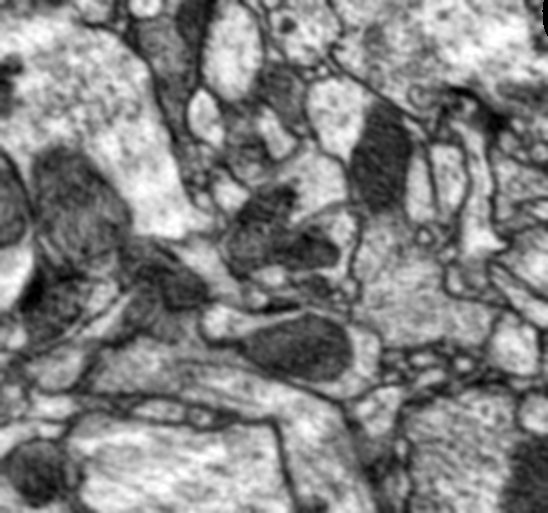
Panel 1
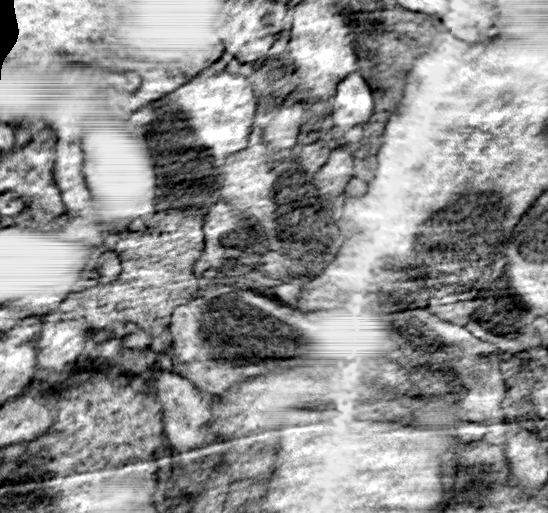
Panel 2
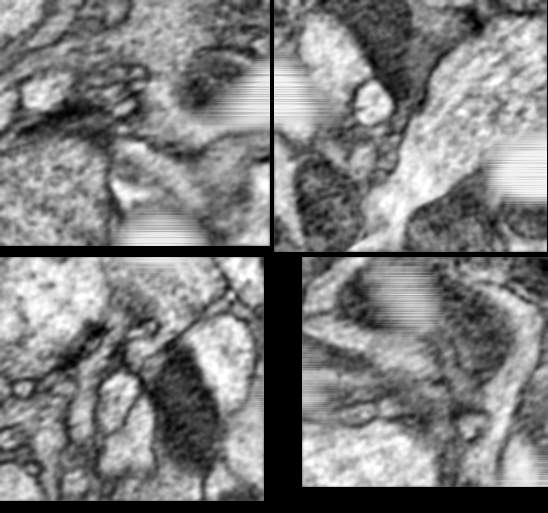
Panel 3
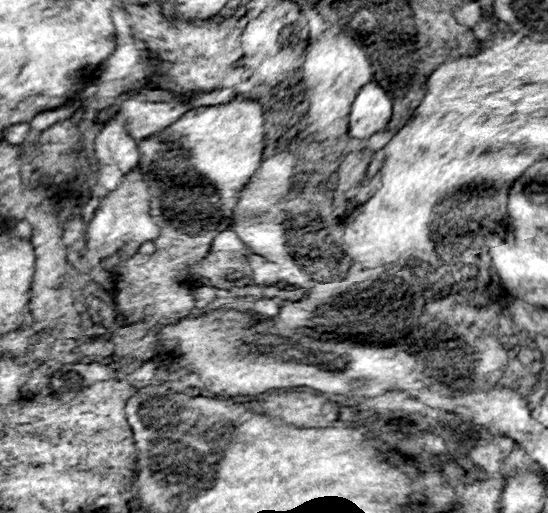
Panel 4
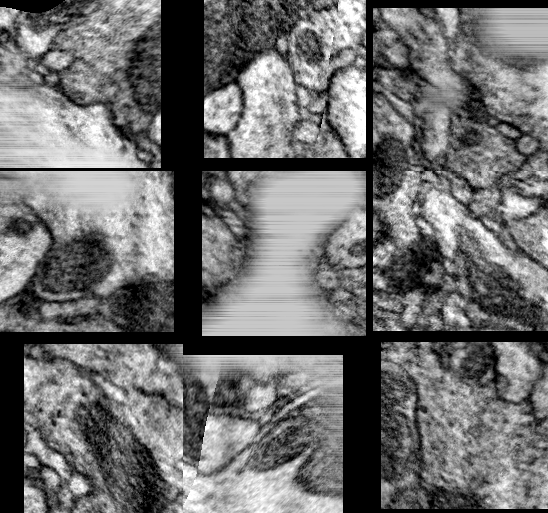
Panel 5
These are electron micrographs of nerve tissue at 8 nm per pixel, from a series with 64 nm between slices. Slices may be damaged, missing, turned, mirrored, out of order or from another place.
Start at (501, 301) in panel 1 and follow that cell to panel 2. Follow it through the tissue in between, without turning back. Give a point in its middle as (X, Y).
(83, 283)

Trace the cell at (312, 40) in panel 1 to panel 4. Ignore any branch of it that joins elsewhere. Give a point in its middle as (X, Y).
(274, 39)

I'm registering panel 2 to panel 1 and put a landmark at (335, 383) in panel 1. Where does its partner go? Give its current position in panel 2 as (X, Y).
(213, 369)

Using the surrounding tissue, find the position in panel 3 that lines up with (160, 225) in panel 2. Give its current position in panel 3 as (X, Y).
(159, 474)

